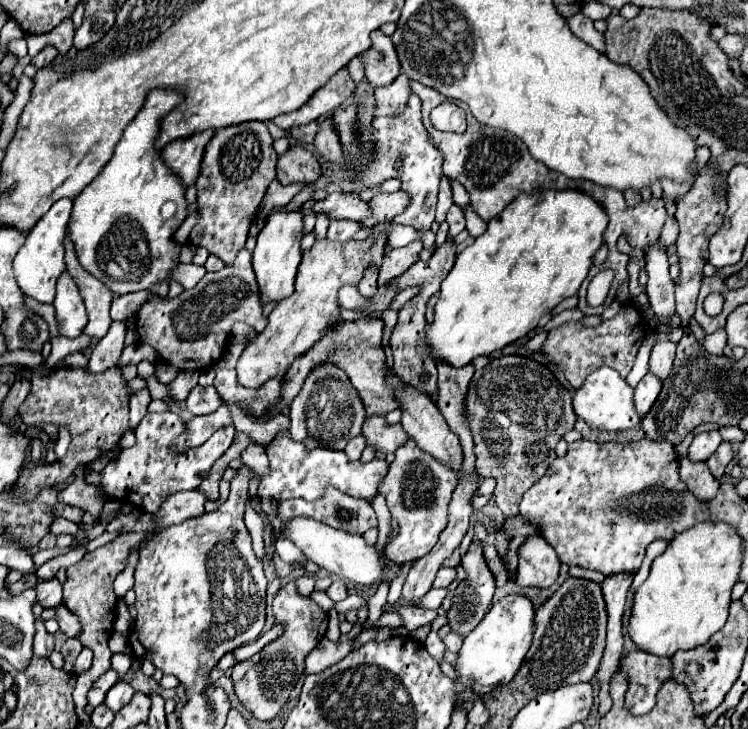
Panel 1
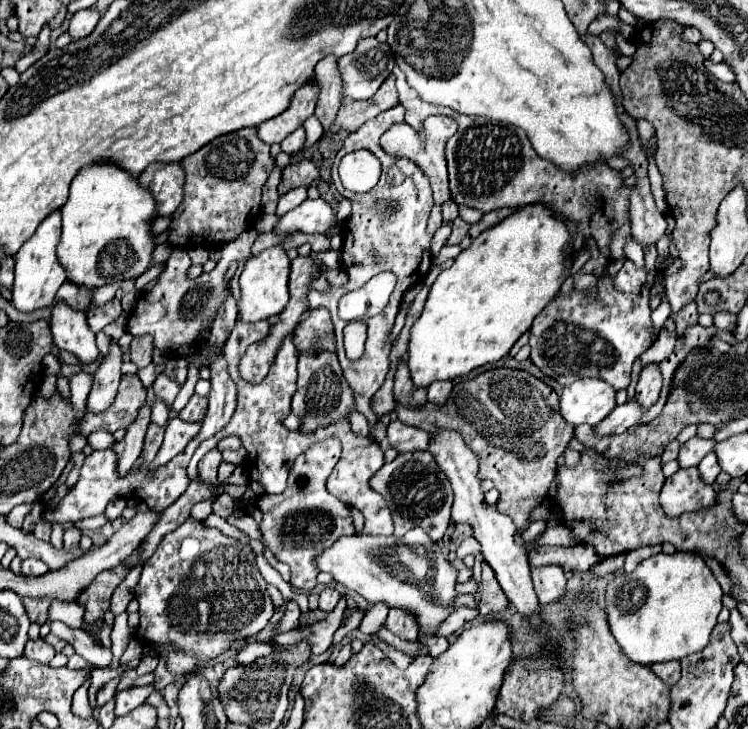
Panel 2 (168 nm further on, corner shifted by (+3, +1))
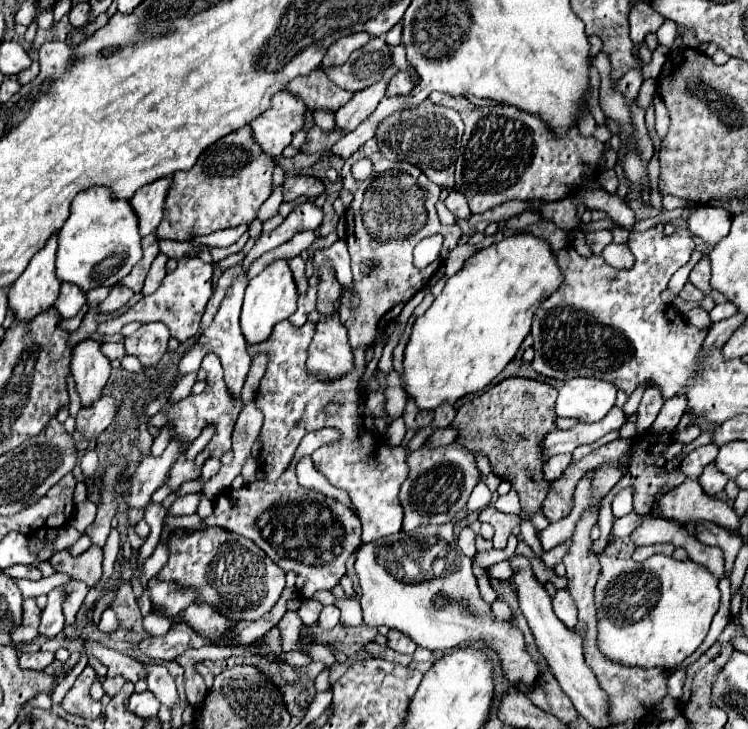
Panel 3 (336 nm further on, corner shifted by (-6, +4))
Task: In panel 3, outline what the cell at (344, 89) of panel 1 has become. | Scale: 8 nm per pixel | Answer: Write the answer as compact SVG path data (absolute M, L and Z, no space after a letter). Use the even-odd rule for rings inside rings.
M275 92L269 112L263 112L263 116L251 120L255 142L263 146L263 152L267 152L267 156L281 156L283 148L291 144L293 134L303 128L305 114L307 108L297 96Z

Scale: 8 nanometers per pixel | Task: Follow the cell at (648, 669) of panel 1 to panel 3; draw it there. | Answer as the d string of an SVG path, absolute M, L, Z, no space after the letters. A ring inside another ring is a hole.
M677 670L677 672L673 672L669 676L669 680L667 680L667 684L669 684L667 692L669 692L671 698L679 700L679 696L683 694L683 680L685 680L685 672L683 670Z

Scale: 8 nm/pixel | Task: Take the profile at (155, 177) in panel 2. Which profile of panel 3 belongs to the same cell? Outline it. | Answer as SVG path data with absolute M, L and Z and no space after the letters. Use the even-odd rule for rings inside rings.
M159 178L153 184L139 188L135 196L129 200L135 216L139 216L141 238L157 230L163 218L163 206L165 206L169 186L171 186L171 178Z

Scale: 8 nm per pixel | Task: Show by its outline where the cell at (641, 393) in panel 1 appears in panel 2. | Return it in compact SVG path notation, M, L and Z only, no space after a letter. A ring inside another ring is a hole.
M628 399L624 405L618 405L598 427L594 427L600 435L612 435L612 433L624 433L628 427L636 425L640 417L644 415L642 407L638 407L636 399Z

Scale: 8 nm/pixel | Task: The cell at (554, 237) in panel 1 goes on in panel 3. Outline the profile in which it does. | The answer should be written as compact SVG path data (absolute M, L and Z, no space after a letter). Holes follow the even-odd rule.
M533 234L509 236L499 244L491 244L489 248L473 254L465 262L463 270L447 280L443 292L435 298L431 308L413 324L403 358L403 390L407 396L415 400L419 410L435 410L445 402L455 404L471 392L481 392L515 356L521 342L529 334L535 310L555 288L559 288L561 282L563 274L551 254L551 246Z

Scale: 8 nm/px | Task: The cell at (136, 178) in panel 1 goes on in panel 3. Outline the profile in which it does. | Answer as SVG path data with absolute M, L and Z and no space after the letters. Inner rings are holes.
M87 188L73 198L71 214L57 234L55 274L59 282L69 282L89 292L97 286L115 286L141 260L139 224L129 200L111 200L107 188Z

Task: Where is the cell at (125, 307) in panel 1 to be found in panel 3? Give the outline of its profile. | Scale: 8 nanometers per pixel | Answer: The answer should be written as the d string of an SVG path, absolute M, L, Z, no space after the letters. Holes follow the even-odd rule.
M113 286L109 296L99 304L99 310L103 314L109 314L109 312L115 312L119 310L121 306L127 304L127 300L133 296L133 290L129 290L127 286Z

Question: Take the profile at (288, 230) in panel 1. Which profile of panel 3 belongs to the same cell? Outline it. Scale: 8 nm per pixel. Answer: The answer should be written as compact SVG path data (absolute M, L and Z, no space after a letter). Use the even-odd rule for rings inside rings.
M275 260L261 274L249 280L243 310L241 310L241 330L247 344L261 344L273 332L273 326L281 320L287 320L297 308L297 286L293 282L293 274L287 266L287 260Z

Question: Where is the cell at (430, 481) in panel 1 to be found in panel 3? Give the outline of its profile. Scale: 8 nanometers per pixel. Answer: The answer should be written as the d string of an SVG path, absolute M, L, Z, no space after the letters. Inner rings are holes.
M461 444L427 448L421 446L407 456L407 464L411 468L407 480L401 486L401 506L405 510L403 532L411 532L417 526L427 524L447 524L455 518L459 510L465 508L473 488L481 480L481 472L475 466L475 456Z

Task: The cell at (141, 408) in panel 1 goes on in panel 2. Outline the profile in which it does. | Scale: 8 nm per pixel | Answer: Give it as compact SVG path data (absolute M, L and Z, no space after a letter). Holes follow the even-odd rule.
M144 405L142 411L138 411L134 423L130 423L126 427L126 435L120 443L114 443L114 451L120 455L118 461L118 473L126 475L130 471L130 467L134 465L134 461L138 459L140 451L142 451L142 441L146 435L150 423L150 405Z

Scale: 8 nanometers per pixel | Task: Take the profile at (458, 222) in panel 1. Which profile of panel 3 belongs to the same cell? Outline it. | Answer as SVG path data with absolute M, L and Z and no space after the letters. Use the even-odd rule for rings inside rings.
M451 190L451 194L445 200L445 206L455 214L455 218L469 218L471 216L465 196L461 192L457 192L457 190Z

